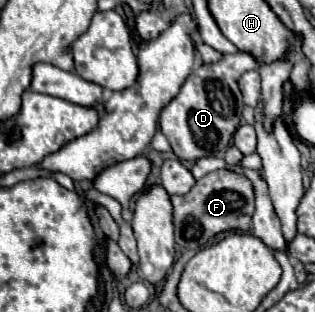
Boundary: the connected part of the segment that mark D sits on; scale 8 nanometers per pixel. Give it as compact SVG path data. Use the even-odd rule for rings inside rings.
M250 52L226 54L220 62L198 66L180 88L178 96L162 110L160 130L168 138L172 152L182 160L200 160L204 156L224 158L234 130L240 126L240 112L244 108L242 92L238 90L240 74L260 68L262 62Z

